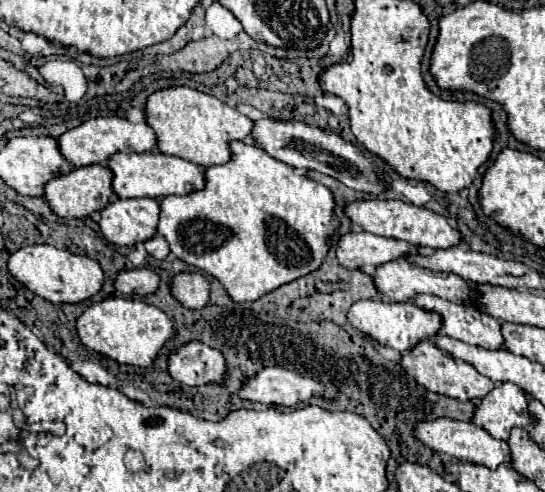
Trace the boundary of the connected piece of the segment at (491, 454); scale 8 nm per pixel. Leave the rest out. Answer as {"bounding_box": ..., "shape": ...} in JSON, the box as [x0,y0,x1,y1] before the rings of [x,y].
{"bounding_box":[415,419,511,469],"shape":[[[453,419],[425,421],[425,423],[419,423],[419,427],[415,427],[415,437],[447,459],[469,461],[469,463],[485,465],[489,469],[497,469],[501,463],[511,463],[509,445],[505,441],[493,439],[483,427],[477,427],[475,423],[463,423],[463,421],[453,421]]]}

